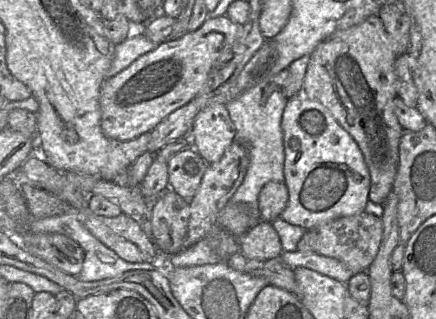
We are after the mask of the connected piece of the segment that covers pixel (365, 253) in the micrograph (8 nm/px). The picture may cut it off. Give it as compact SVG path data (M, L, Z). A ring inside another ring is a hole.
M363 211L356 215L333 219L310 230L316 232L314 252L339 260L355 275L366 272L373 262L382 240L383 225L381 217Z

